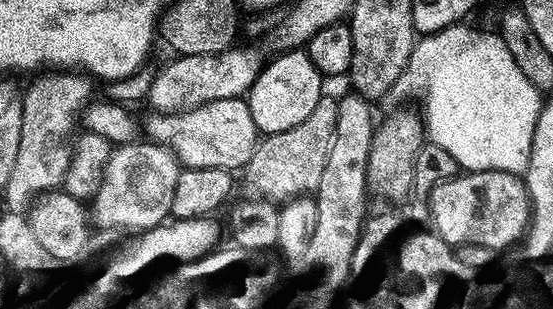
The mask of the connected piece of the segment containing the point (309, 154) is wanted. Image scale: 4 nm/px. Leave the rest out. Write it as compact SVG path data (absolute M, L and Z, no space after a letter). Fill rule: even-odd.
M326 92L320 104L312 108L308 120L296 124L296 128L265 135L254 150L252 160L244 168L246 182L254 189L251 191L275 204L301 199L301 194L309 190L310 193L317 191L320 176L324 176L324 164L328 162L328 152L332 148L337 111L338 98Z

